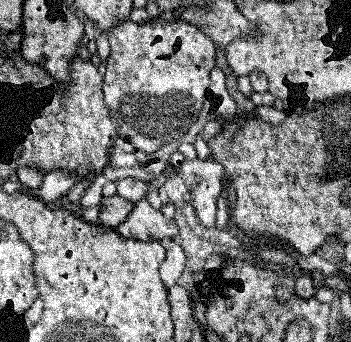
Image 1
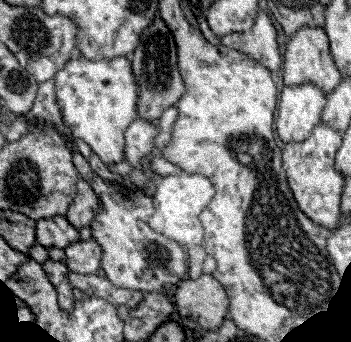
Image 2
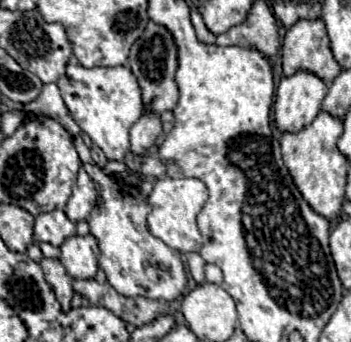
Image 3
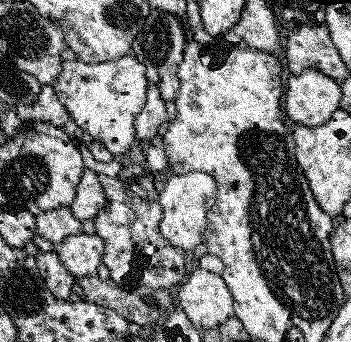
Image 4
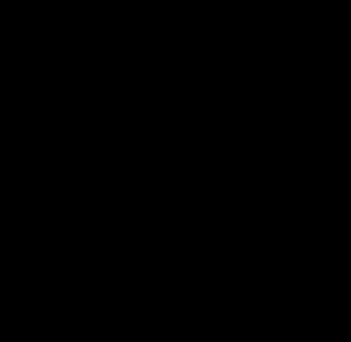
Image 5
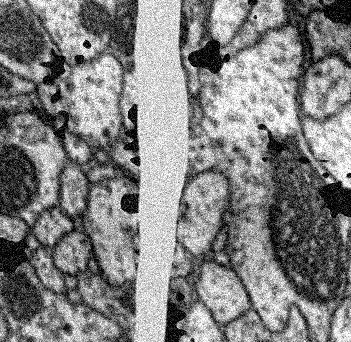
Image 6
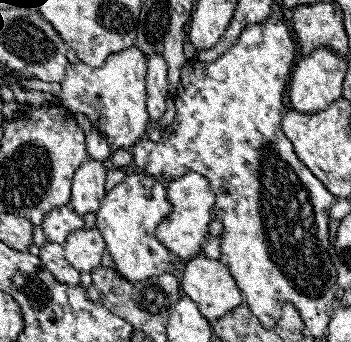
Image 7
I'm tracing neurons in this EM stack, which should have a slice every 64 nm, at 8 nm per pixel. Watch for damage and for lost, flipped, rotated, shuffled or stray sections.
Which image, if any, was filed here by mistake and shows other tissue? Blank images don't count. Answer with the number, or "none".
1

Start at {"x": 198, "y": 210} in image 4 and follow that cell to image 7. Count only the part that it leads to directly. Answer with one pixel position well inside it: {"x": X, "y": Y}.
{"x": 184, "y": 231}

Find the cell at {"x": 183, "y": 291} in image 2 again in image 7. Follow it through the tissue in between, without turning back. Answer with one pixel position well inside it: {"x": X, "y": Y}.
{"x": 208, "y": 282}

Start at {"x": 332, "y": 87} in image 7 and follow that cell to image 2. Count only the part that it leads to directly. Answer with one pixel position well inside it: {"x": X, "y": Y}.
{"x": 300, "y": 111}

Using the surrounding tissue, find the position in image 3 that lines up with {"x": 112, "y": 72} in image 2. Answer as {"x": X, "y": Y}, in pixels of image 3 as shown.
{"x": 110, "y": 80}

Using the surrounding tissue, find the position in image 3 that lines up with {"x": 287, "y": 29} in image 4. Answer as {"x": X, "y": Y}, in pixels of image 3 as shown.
{"x": 287, "y": 20}

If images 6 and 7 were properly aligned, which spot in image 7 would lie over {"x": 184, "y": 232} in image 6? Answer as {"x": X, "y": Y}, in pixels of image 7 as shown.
{"x": 166, "y": 233}

